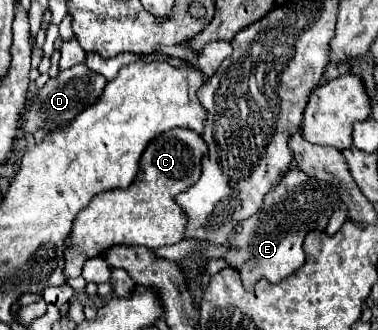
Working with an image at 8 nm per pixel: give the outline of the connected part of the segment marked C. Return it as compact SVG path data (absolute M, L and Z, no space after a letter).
M173 128L153 138L141 156L139 174L131 188L107 190L97 194L89 202L89 206L75 218L71 232L71 248L69 252L65 252L65 276L81 276L83 264L87 260L103 256L105 250L117 244L159 248L181 242L185 214L173 198L199 180L203 154L205 142L197 132L189 128Z

